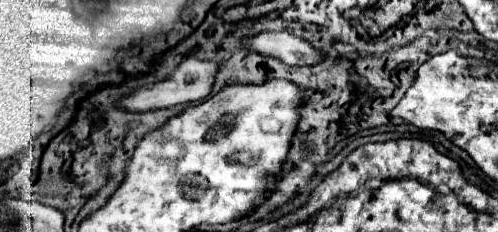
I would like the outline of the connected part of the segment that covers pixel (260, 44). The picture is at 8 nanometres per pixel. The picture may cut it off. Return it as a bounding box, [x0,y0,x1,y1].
[247,33,323,65]

